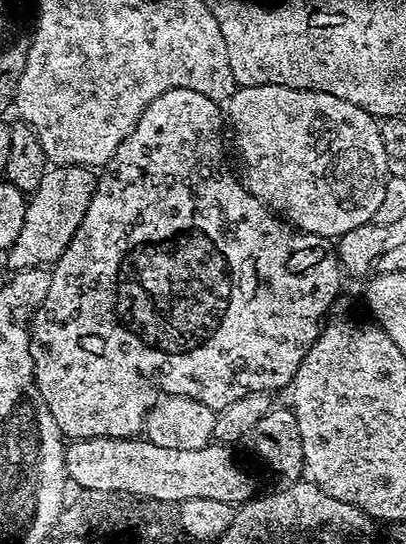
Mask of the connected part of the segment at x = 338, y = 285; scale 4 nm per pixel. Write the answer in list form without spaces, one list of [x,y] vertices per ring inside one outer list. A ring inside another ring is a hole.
[[[173,88],[164,94],[160,94],[160,98],[156,98],[144,109],[137,117],[138,120],[134,124],[134,129],[123,135],[120,146],[114,149],[112,158],[104,166],[106,172],[103,176],[99,175],[96,180],[94,197],[92,202],[88,202],[88,210],[84,214],[84,218],[80,222],[80,226],[76,230],[76,234],[72,238],[72,242],[62,252],[59,260],[54,261],[52,265],[52,286],[48,288],[48,298],[44,298],[44,302],[36,310],[33,320],[30,322],[30,353],[32,354],[32,362],[34,363],[34,373],[36,374],[36,384],[40,386],[40,394],[44,398],[44,402],[48,402],[48,410],[52,410],[52,418],[56,418],[56,426],[60,426],[63,437],[69,438],[71,441],[91,440],[97,436],[116,436],[119,438],[130,438],[135,434],[143,431],[146,415],[150,413],[151,408],[165,396],[187,396],[190,399],[198,400],[200,403],[221,410],[227,408],[232,402],[236,402],[240,398],[244,398],[253,392],[265,392],[274,394],[277,388],[284,389],[293,382],[294,375],[297,374],[297,368],[300,366],[308,354],[309,348],[316,342],[320,331],[323,329],[324,321],[328,314],[326,311],[334,304],[334,299],[338,296],[338,291],[342,288],[342,276],[344,277],[344,269],[341,260],[338,259],[338,249],[325,236],[317,236],[311,232],[303,232],[291,226],[281,215],[272,214],[271,209],[266,207],[266,203],[260,198],[256,198],[250,193],[250,189],[240,179],[236,173],[230,169],[230,164],[226,161],[226,144],[222,141],[222,124],[224,128],[224,112],[220,109],[219,101],[214,96],[205,96],[191,88]]]

